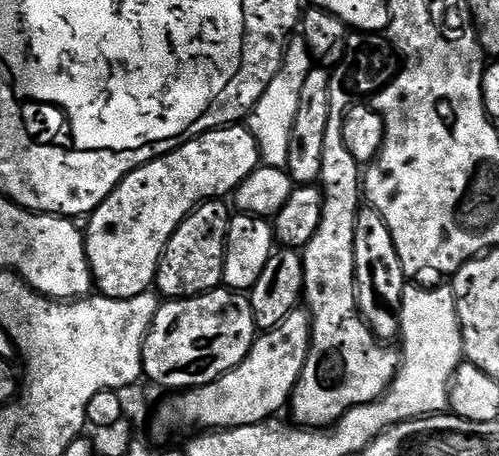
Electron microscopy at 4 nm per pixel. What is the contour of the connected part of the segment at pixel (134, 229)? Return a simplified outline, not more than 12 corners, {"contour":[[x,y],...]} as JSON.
{"contour":[[234,123],[127,174],[83,233],[100,296],[154,288],[179,223],[261,164]]}

